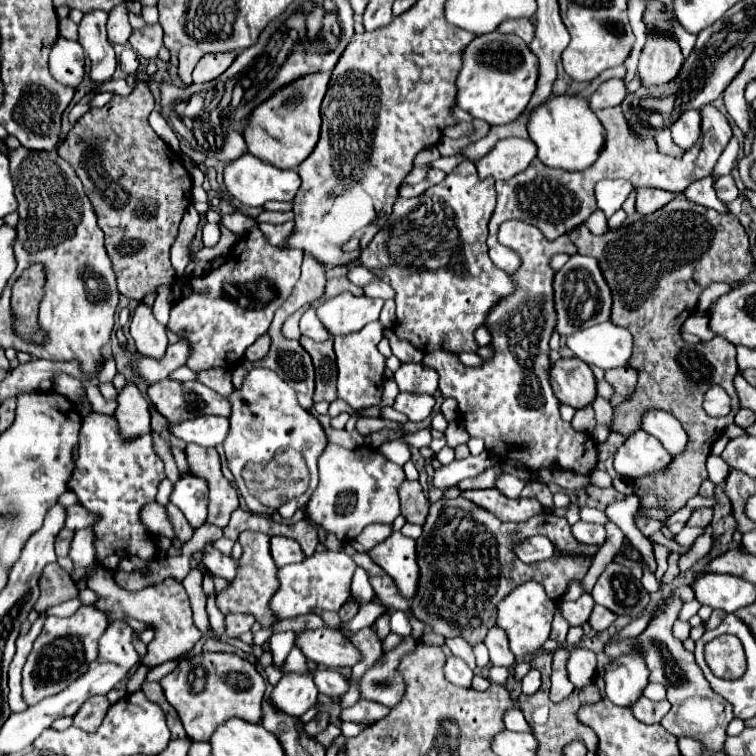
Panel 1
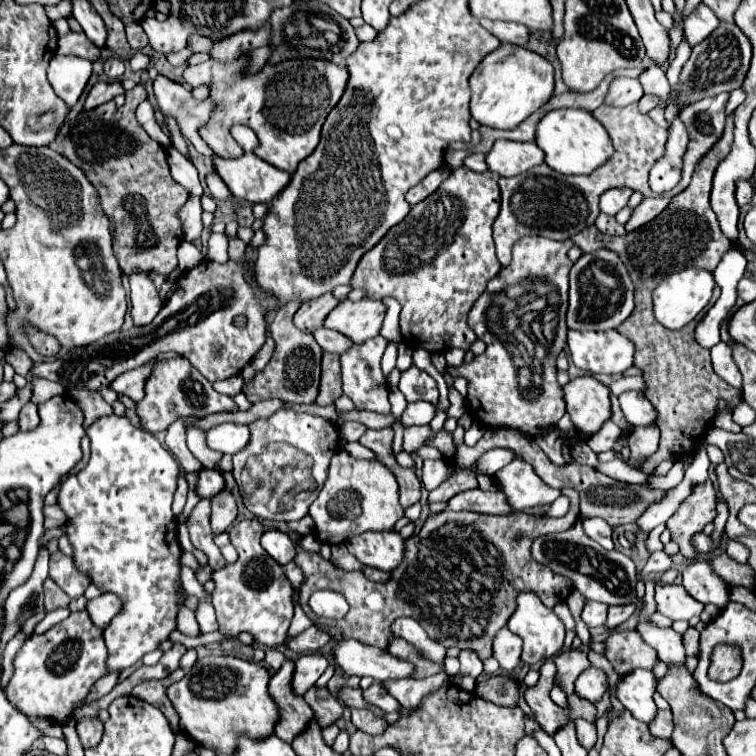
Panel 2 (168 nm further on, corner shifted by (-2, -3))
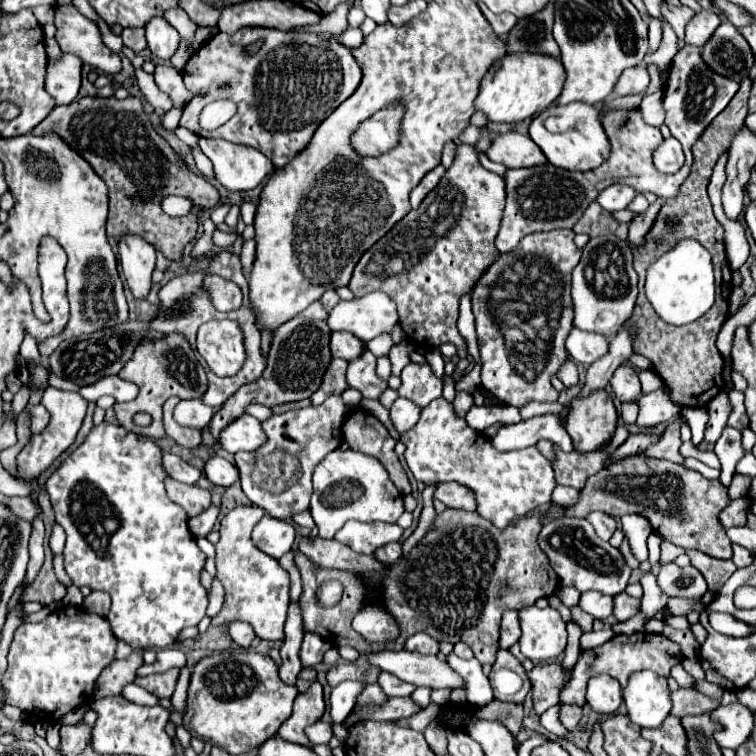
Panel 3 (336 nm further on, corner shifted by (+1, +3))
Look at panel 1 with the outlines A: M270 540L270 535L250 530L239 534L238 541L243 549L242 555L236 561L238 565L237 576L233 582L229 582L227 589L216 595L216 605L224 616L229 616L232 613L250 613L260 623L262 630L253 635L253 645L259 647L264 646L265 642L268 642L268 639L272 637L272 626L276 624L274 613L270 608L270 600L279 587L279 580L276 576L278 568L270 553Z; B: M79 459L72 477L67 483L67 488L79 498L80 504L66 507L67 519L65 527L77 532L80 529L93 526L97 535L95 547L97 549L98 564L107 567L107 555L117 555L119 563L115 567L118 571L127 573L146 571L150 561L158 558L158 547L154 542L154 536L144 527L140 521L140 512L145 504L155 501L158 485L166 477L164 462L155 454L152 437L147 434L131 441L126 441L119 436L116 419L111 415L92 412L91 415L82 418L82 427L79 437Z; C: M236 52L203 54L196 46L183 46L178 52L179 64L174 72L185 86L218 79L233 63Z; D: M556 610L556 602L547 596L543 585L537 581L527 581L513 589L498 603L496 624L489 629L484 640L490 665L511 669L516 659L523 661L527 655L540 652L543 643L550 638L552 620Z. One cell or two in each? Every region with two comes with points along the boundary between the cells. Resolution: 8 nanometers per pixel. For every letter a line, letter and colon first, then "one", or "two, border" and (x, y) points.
A: one
B: two, border (80, 504), (97, 517), (95, 523), (91, 525)
C: two, border (204, 54), (191, 71), (193, 82)
D: two, border (496, 623), (506, 634), (509, 650), (516, 658)

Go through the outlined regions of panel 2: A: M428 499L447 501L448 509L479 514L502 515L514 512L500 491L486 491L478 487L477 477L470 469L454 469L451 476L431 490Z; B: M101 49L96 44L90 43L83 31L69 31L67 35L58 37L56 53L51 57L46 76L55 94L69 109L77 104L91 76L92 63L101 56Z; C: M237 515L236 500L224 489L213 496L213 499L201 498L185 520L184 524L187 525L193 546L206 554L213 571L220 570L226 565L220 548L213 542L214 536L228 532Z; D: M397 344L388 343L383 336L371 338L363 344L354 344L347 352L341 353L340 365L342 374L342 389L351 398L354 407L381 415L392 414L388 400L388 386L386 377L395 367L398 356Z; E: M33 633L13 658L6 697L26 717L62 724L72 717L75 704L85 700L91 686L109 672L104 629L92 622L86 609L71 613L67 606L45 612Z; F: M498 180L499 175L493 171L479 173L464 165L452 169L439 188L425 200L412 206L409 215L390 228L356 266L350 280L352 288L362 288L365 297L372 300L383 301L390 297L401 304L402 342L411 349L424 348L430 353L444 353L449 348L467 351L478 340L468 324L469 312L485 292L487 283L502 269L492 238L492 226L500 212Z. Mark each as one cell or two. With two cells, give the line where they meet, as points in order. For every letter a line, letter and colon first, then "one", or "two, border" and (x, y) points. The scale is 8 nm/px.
A: two, border (478, 487), (458, 491), (447, 501)
B: two, border (56, 53), (78, 55), (92, 62)
C: two, border (211, 499), (209, 524), (210, 530), (214, 535)
D: two, border (387, 342), (379, 362), (380, 370), (385, 377)
E: two, border (70, 612), (67, 617), (55, 623), (43, 633), (34, 634)
F: one

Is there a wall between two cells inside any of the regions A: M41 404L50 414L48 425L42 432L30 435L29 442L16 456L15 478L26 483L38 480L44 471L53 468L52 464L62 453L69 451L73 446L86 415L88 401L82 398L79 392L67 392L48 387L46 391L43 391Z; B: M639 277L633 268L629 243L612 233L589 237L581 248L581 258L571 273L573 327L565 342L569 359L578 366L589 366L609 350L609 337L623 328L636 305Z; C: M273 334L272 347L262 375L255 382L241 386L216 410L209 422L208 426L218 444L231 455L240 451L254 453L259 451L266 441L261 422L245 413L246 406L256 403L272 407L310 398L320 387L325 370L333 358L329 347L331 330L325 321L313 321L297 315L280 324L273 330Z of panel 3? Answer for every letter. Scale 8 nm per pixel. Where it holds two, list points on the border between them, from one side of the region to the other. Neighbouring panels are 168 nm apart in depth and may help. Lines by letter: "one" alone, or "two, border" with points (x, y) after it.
A: one
B: two, border (573, 327), (603, 333), (608, 337)
C: two, border (245, 413), (230, 421), (219, 432), (218, 439)

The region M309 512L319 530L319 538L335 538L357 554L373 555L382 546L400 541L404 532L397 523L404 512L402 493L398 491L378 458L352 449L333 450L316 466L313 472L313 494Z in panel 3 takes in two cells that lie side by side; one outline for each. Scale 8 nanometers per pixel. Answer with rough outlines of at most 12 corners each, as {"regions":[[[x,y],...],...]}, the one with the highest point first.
{"regions":[[[333,450],[313,472],[319,538],[346,522],[397,523],[398,491],[378,458]],[[349,521],[335,540],[373,555],[404,532],[398,523]]]}

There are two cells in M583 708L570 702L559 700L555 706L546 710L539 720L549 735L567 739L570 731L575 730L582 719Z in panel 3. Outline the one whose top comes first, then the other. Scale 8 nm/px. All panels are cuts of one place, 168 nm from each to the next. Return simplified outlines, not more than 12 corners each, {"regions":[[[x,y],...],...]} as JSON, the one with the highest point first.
{"regions":[[[559,700],[539,717],[549,735],[567,739],[569,728],[562,724]],[[564,702],[562,724],[575,730],[582,719],[583,708]]]}

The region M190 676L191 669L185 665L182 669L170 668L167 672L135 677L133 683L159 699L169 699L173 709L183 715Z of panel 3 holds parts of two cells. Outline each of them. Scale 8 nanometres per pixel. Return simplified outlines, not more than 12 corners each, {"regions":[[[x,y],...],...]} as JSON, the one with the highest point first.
{"regions":[[[187,665],[180,669],[174,695],[173,709],[185,713],[185,700],[191,676]],[[180,669],[135,677],[133,683],[159,699],[174,695]]]}

